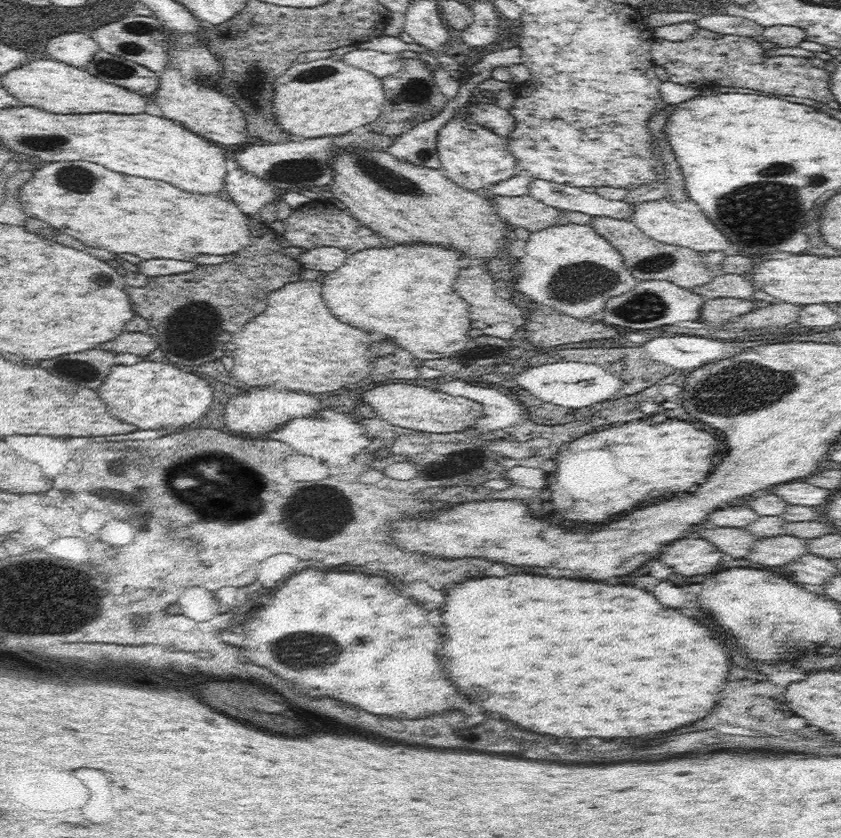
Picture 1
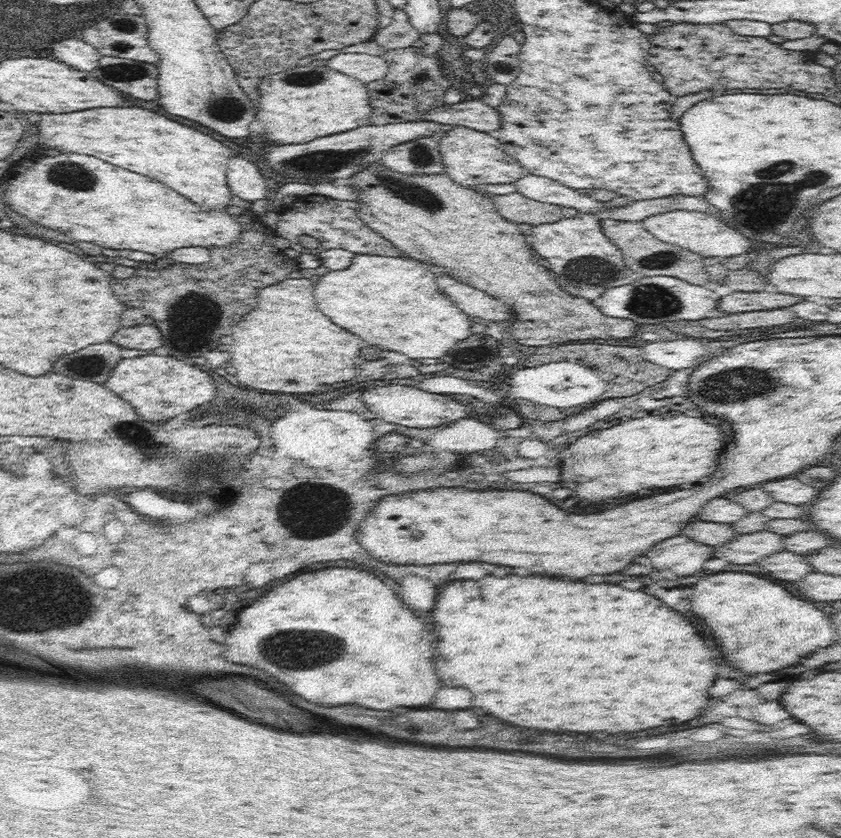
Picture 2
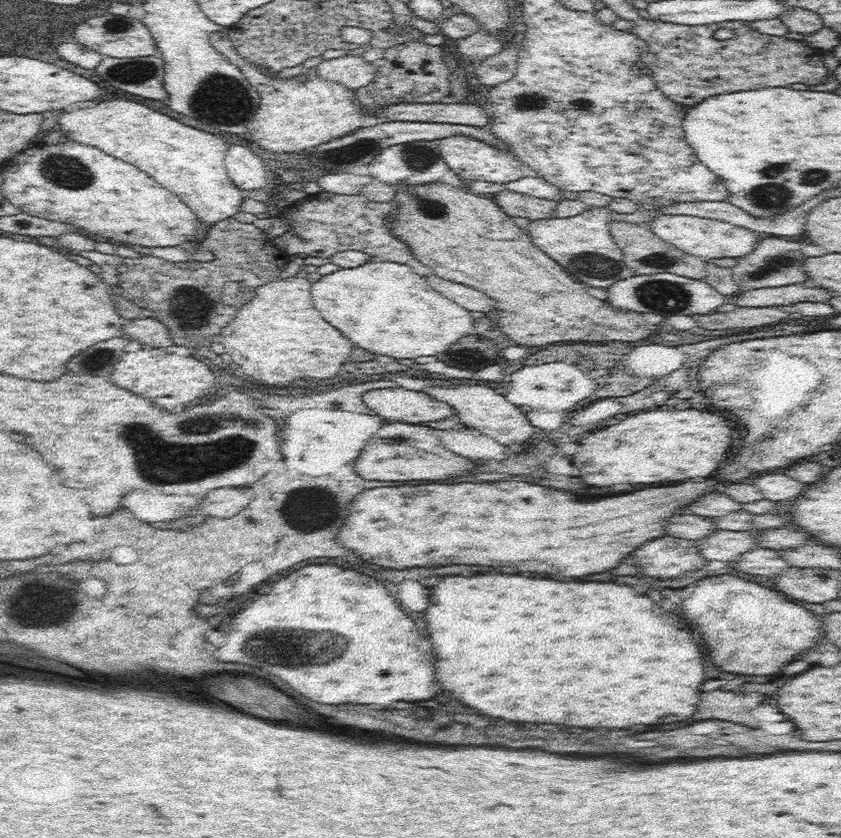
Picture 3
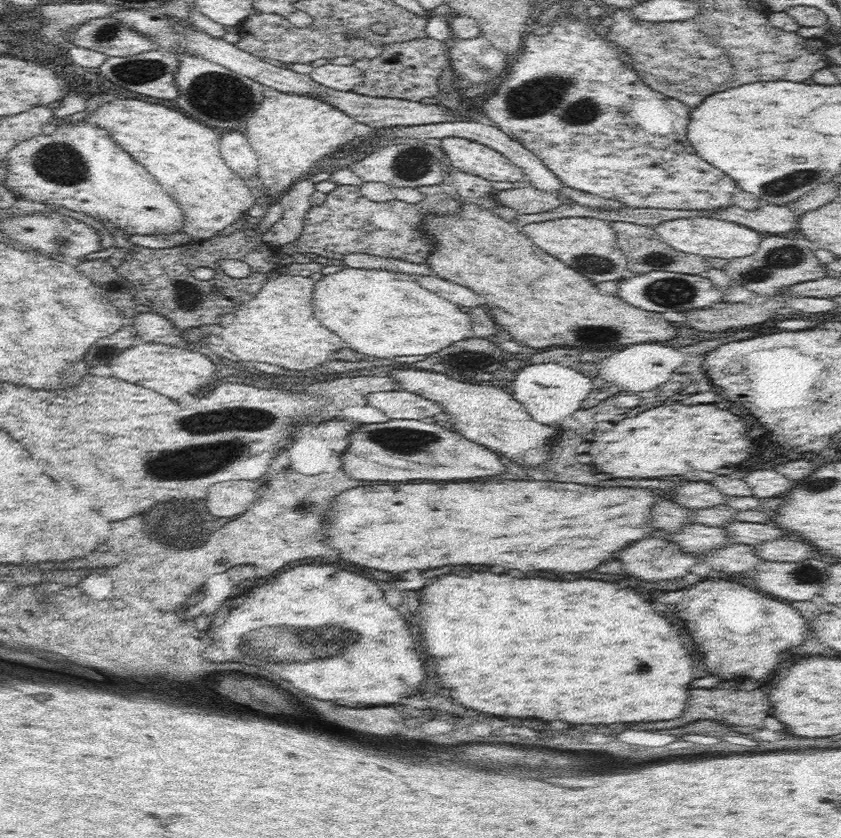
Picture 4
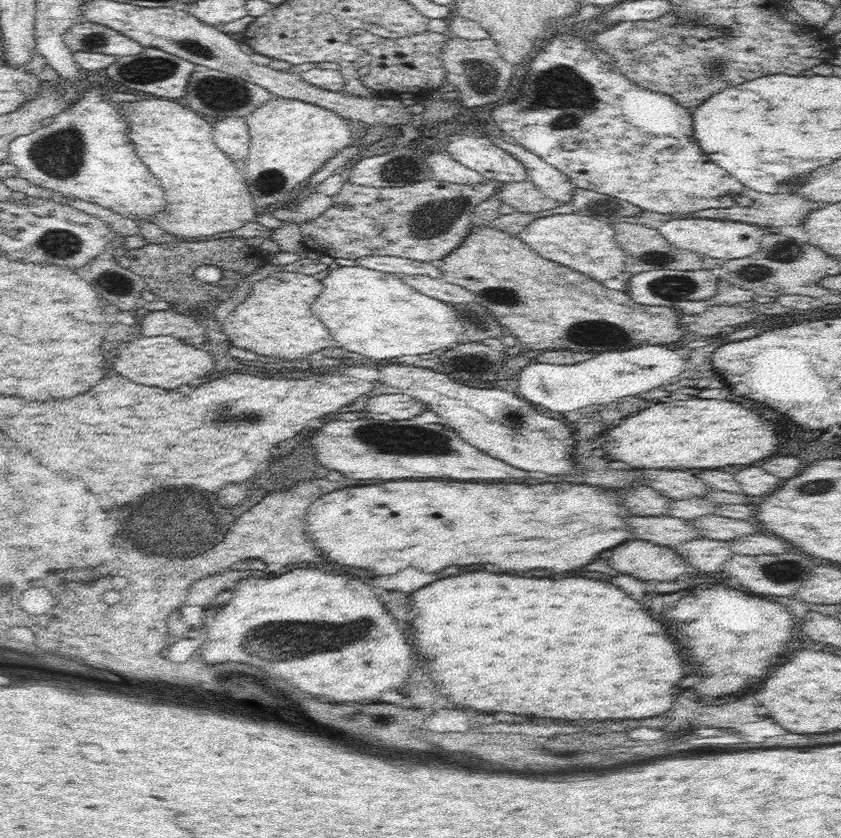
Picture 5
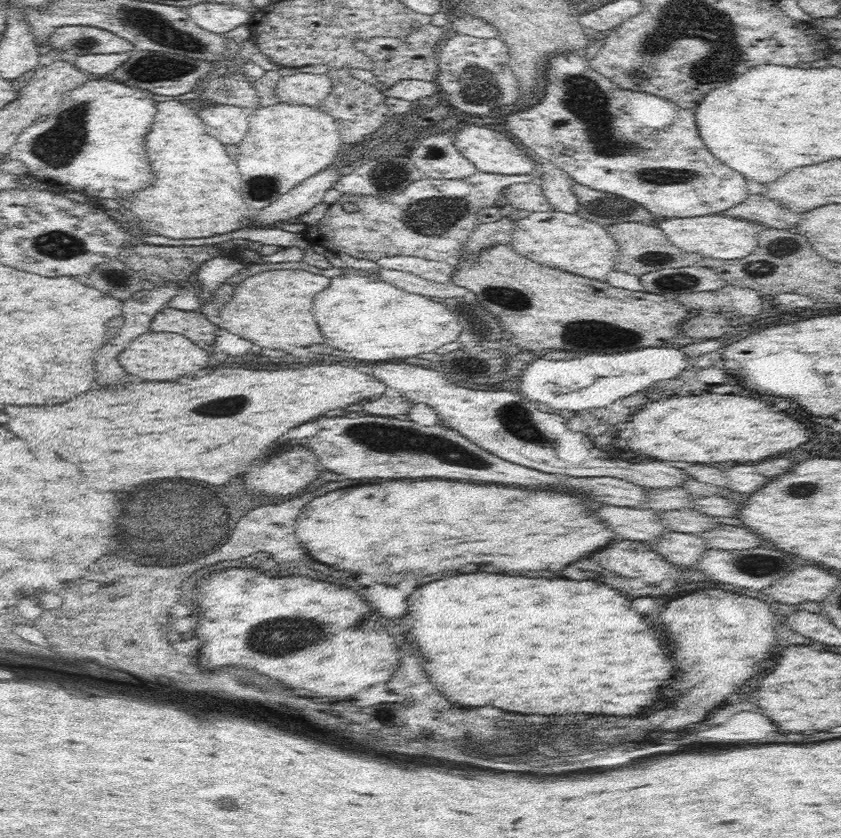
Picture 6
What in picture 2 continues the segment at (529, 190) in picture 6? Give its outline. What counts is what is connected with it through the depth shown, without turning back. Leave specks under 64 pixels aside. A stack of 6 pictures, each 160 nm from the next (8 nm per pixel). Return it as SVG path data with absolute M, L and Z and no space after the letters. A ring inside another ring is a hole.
M518 191L504 195L494 195L493 201L500 215L516 224L551 223L560 220L562 207L526 198Z

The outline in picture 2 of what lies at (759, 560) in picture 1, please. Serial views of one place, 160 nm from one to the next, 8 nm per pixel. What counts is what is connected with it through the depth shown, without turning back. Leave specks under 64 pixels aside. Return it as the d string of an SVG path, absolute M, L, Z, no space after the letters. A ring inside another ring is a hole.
M764 529L750 534L736 534L731 541L716 547L714 557L732 564L757 564L760 559L785 550L783 535Z

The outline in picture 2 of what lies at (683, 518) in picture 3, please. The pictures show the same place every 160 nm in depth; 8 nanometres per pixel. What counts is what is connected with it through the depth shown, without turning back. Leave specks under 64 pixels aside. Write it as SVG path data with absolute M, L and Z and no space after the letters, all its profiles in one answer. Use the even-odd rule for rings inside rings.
M698 519L684 525L681 528L681 534L714 548L736 537L736 532L732 530L730 523L706 522Z

